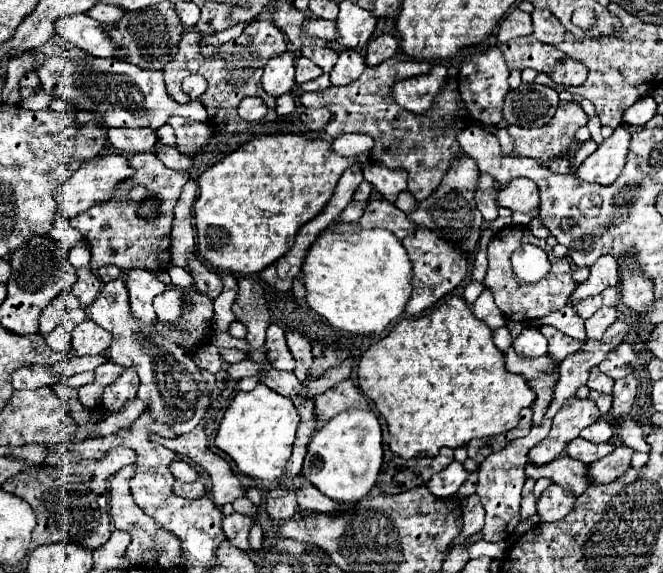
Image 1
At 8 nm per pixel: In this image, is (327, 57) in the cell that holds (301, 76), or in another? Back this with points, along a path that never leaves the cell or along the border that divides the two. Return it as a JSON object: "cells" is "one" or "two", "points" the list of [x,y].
{"cells":"two","points":[[298,54],[312,60],[312,62],[314,62],[316,66],[319,66],[323,70],[323,73]]}

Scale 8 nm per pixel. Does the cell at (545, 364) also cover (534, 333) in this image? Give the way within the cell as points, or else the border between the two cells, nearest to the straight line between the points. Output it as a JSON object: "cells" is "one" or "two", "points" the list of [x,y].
{"cells":"two","points":[[511,347],[513,347],[518,356],[529,359],[539,358],[540,356],[545,356],[547,353]]}

